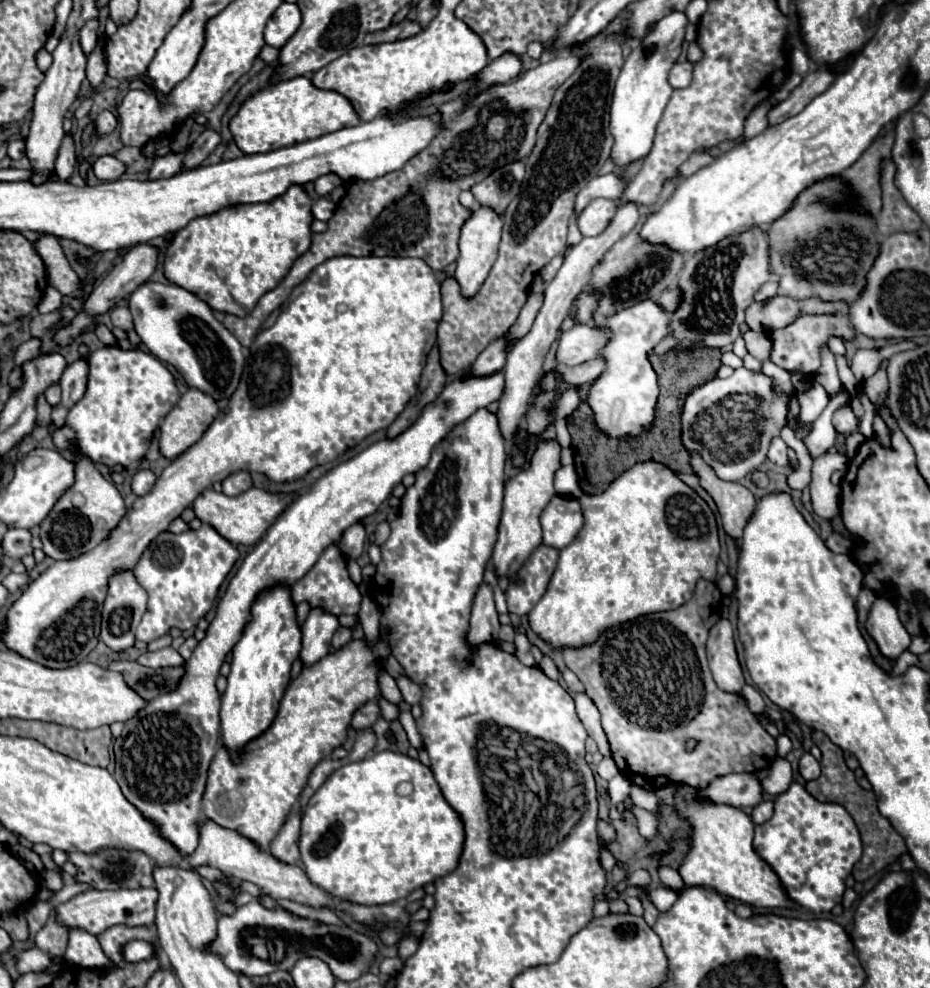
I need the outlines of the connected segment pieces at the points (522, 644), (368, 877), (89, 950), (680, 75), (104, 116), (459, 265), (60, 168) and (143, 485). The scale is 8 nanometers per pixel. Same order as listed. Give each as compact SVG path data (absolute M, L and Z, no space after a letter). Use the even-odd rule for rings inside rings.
M516 627L516 639L514 639L514 645L516 645L516 651L514 651L514 657L522 663L522 665L528 665L532 667L534 665L534 655L530 651L530 641L528 637Z
M382 751L382 753L374 753L372 757L368 759L362 759L358 763L348 763L344 767L340 767L338 771L334 771L326 783L314 793L314 797L308 801L306 809L302 811L302 831L300 831L300 841L298 841L298 847L300 847L300 861L302 861L302 869L306 871L308 879L318 885L320 889L324 889L326 893L330 893L332 897L336 899L342 899L342 901L350 901L350 903L358 903L358 905L388 905L388 903L396 903L400 899L406 899L408 893L412 893L414 889L420 889L424 887L426 883L432 883L434 879L438 877L444 877L448 875L450 871L454 871L454 867L458 865L458 857L460 857L460 851L462 851L462 843L464 843L464 827L462 827L462 821L458 817L458 813L446 803L432 771L428 767L424 767L420 761L416 759L410 759L408 755L402 755L402 753L396 753L396 751ZM400 783L412 783L414 791L406 797L400 797L396 793L396 787Z
M70 929L70 939L64 959L80 968L104 969L112 965L108 957L102 953L98 939L94 935L82 935L82 931L78 929Z
M684 61L684 63L676 63L672 69L670 69L670 85L674 89L682 89L682 87L688 87L692 83L692 69L694 65L690 61Z
M102 111L102 113L96 117L96 131L98 131L100 135L112 133L116 127L118 127L118 117L116 117L112 111Z
M480 205L478 209L472 211L472 215L466 219L460 231L460 257L456 261L456 271L454 277L462 287L462 293L466 297L476 295L478 289L482 287L484 279L488 277L496 255L498 255L498 243L500 243L500 233L502 233L502 215L496 213L492 207Z
M66 135L62 147L60 147L60 153L58 153L58 159L56 159L56 175L60 181L68 181L72 177L76 169L76 153L74 153L74 143L72 139Z
M138 469L136 475L134 475L134 479L132 479L132 491L136 495L146 495L152 489L154 483L156 483L156 475L152 471Z

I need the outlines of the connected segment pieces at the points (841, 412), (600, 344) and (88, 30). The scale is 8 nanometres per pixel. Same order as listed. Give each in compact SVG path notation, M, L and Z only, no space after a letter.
M846 405L846 407L842 407L842 409L838 409L838 411L834 413L832 423L834 423L834 429L836 429L838 433L842 433L844 437L848 437L848 435L852 435L852 433L856 431L856 427L858 427L858 417L856 417L856 415L852 413L852 409Z
M590 323L574 325L570 331L564 331L560 335L556 359L564 365L580 365L598 357L610 339L610 327L596 327Z
M96 19L88 21L88 23L80 29L80 47L82 47L82 51L86 53L86 57L96 49L96 41L98 41L96 31L98 31L98 21L96 21Z

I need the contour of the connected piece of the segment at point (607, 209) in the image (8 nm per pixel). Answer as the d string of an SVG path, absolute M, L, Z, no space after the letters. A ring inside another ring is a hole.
M594 199L578 219L578 227L584 237L596 237L600 235L608 223L612 221L614 213L618 211L618 203L612 199Z

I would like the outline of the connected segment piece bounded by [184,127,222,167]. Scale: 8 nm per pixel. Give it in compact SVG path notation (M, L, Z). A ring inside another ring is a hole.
M206 127L206 129L198 135L198 139L192 143L192 149L186 153L184 167L196 167L196 165L200 165L200 163L216 149L216 145L218 145L220 141L222 141L220 133L214 131L214 129L210 129L210 127Z

